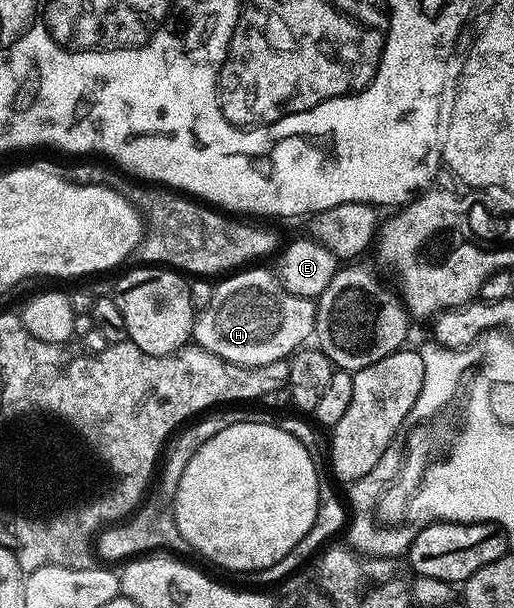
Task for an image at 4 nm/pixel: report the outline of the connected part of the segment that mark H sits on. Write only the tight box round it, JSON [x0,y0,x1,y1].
[193,266,315,368]

